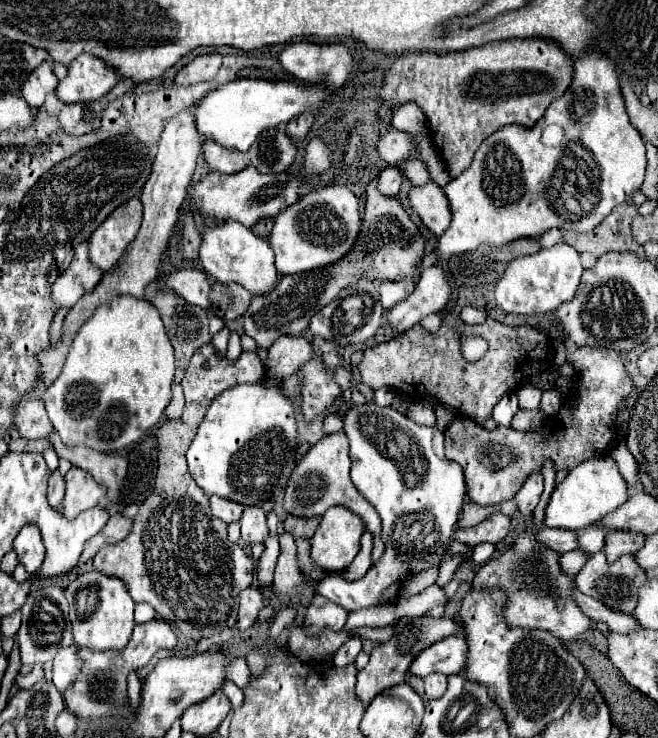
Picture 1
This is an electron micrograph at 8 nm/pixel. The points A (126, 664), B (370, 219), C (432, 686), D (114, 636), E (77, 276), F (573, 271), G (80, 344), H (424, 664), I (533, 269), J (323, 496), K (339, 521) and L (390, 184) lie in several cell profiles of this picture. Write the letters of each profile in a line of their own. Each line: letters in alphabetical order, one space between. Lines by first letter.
A
B
C
D
E
F I
G
H
J
K
L

